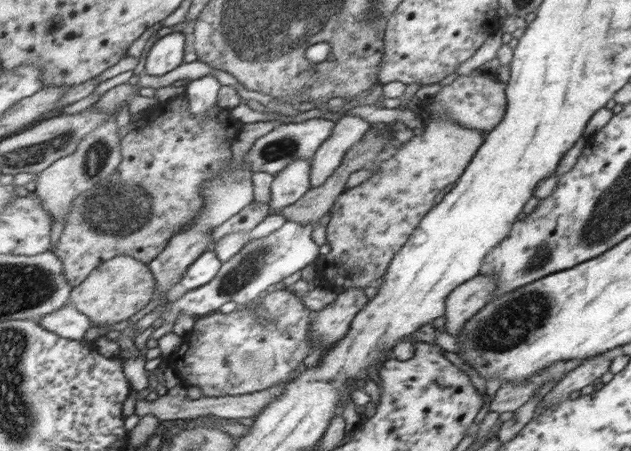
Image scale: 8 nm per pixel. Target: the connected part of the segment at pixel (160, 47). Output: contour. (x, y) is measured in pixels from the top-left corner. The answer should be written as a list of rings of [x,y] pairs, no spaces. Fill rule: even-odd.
[[[181,33],[168,34],[158,39],[145,57],[145,74],[164,76],[180,66],[184,36]]]

